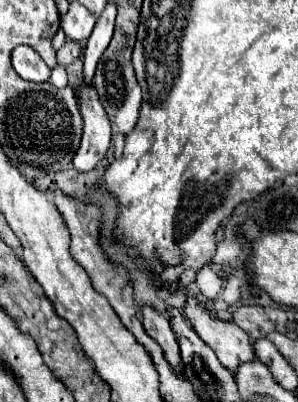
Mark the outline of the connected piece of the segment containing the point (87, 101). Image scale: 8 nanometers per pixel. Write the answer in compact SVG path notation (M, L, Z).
M80 79L78 87L74 87L78 109L82 115L84 131L80 147L74 155L74 167L78 171L90 171L94 169L106 155L110 145L110 121L106 117L106 111L98 99L98 93L94 85L88 85Z

